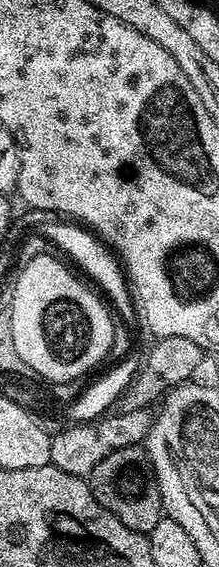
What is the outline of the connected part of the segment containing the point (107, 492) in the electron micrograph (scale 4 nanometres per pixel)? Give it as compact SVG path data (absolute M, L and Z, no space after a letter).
M143 446L118 449L110 453L110 457L102 457L102 461L94 465L87 480L98 505L102 505L102 509L110 509L110 513L114 513L114 517L118 517L122 525L145 533L158 525L162 517L160 490L156 474L152 471L152 463L148 460L147 450Z

